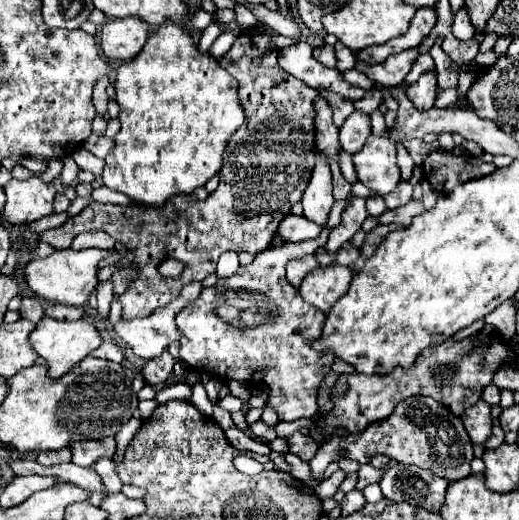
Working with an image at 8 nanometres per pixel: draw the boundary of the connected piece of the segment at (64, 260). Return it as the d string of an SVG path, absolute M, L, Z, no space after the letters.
M71 248L67 250L55 250L47 258L35 258L23 266L23 278L29 286L29 290L51 302L51 304L67 304L67 306L85 306L89 300L91 290L97 284L97 264L99 260L115 254L115 250L99 250L99 248L87 248L81 252L75 252Z

